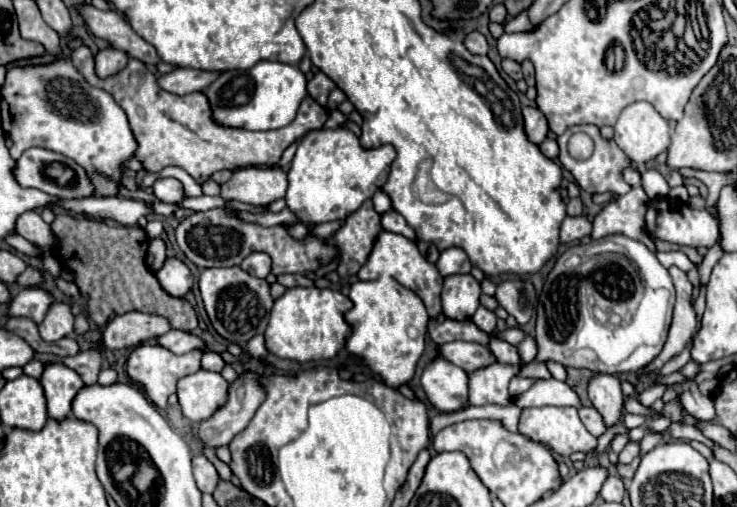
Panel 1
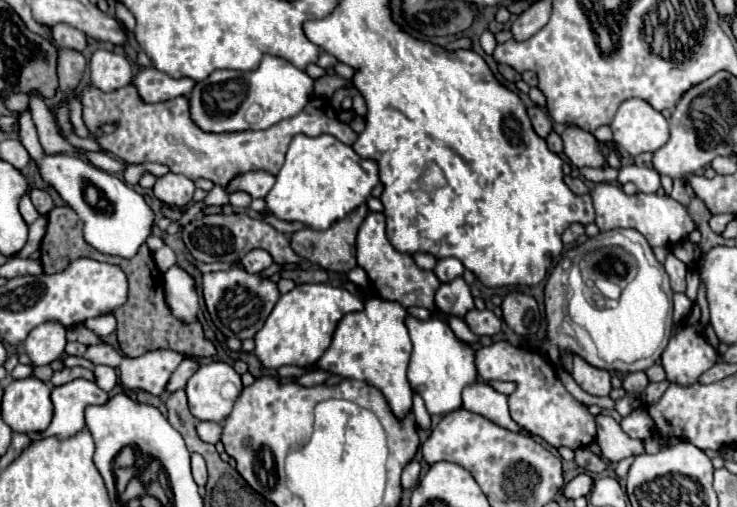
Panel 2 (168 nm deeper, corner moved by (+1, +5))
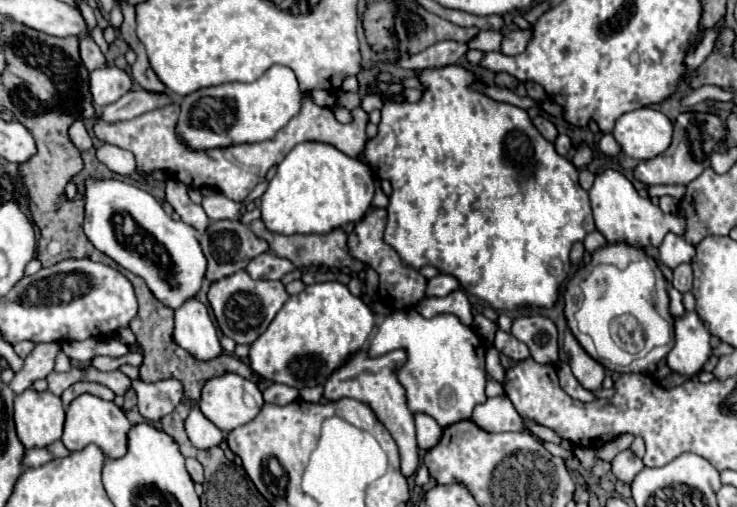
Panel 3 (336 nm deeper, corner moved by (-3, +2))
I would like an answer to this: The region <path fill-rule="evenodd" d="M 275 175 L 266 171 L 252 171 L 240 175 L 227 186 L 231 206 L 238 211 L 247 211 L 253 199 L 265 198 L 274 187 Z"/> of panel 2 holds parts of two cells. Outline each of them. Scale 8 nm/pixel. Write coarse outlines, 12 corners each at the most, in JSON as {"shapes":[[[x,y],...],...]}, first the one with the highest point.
{"shapes":[[[252,171],[232,180],[227,193],[243,191],[265,198],[275,175]],[[243,191],[228,193],[231,206],[247,211],[253,198]]]}

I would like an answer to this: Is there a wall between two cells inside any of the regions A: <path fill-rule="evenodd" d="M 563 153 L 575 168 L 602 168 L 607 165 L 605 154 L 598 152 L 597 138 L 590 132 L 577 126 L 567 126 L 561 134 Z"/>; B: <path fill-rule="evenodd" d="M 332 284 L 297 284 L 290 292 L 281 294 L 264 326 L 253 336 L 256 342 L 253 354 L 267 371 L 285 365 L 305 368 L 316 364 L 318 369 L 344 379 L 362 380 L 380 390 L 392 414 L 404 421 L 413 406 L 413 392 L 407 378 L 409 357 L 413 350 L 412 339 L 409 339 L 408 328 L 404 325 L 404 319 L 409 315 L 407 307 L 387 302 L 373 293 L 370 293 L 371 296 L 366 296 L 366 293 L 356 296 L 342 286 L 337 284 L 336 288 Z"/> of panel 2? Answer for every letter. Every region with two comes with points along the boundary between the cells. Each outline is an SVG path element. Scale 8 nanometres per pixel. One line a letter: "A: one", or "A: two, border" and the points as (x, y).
A: one
B: two, border (362, 296), (363, 308), (348, 312), (341, 318), (328, 347), (316, 364)

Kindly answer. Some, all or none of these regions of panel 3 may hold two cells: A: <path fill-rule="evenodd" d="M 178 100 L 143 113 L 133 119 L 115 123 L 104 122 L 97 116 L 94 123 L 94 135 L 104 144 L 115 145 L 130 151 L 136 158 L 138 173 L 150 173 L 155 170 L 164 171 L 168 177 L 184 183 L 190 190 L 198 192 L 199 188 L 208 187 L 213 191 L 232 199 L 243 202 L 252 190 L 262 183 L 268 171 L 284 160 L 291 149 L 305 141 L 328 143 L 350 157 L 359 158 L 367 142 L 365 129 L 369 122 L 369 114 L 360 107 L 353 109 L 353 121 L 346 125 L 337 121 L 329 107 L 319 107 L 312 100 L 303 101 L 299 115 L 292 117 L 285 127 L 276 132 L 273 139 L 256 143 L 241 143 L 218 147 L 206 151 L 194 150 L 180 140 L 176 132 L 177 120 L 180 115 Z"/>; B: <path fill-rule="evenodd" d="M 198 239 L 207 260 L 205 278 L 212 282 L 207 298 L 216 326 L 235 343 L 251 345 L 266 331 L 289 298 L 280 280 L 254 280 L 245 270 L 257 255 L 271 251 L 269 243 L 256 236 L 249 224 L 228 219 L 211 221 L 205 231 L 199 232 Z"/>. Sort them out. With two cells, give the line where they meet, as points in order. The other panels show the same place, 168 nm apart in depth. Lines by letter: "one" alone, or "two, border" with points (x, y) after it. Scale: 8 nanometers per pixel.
A: one
B: two, border (244, 270), (240, 269), (212, 282)

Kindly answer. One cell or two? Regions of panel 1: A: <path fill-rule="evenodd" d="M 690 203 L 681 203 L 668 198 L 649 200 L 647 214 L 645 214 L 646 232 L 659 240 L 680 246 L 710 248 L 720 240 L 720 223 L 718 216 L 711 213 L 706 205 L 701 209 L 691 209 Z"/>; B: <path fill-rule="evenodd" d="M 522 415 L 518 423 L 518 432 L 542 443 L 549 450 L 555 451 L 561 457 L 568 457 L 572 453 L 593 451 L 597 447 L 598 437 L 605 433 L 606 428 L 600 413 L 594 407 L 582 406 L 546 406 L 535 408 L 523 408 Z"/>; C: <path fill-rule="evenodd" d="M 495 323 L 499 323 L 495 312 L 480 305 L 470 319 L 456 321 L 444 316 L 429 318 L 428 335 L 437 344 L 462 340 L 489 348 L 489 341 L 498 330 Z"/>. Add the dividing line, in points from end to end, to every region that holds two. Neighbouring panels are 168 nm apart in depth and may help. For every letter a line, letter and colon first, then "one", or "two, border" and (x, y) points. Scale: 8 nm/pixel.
A: one
B: two, border (578, 408), (577, 412), (580, 420), (597, 438)
C: two, border (470, 320), (481, 328), (492, 335)

